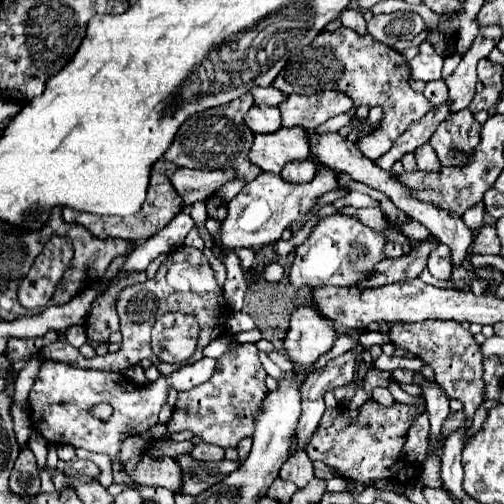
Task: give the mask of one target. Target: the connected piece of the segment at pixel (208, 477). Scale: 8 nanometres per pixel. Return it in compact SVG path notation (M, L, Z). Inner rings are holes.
M190 454L176 456L176 462L182 468L182 488L178 490L178 494L186 496L198 496L200 492L218 484L240 466L240 462L230 462L230 460L198 464L198 460L194 460Z

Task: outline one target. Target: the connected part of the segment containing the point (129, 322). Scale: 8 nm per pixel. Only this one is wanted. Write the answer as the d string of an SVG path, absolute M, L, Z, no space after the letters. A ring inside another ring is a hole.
M182 245L168 254L166 262L158 268L158 272L152 280L148 280L144 284L132 284L132 286L124 288L122 292L118 292L116 310L120 316L120 332L122 332L124 340L122 340L122 348L116 354L106 354L106 356L96 356L92 360L86 360L80 356L78 348L72 348L66 342L54 342L54 344L48 344L46 348L42 348L42 356L52 358L52 360L60 360L60 362L68 362L68 364L74 364L78 368L92 368L92 370L106 370L106 372L122 372L124 368L140 362L140 358L150 358L152 364L164 376L168 376L170 372L176 370L176 366L162 364L162 360L158 362L156 360L158 356L154 356L154 352L150 348L150 332L152 332L154 320L166 312L196 314L202 330L199 333L198 348L187 360L188 364L193 364L202 358L202 348L226 330L226 320L232 314L232 310L222 308L222 306L226 306L226 300L224 300L224 296L222 296L222 292L214 280L214 272L212 272L210 264L206 262L203 252Z

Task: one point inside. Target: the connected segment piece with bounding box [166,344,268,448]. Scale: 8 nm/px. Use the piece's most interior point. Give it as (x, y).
(220, 411)

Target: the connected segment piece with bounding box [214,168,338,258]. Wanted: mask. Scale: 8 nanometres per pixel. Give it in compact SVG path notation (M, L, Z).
M320 168L312 182L300 186L284 182L278 174L262 172L256 180L246 184L240 194L228 204L228 216L222 220L220 232L214 236L214 246L220 250L220 256L226 258L226 254L234 248L262 248L266 244L272 244L294 220L298 220L314 206L318 196L334 190L336 186L336 174L330 168Z

